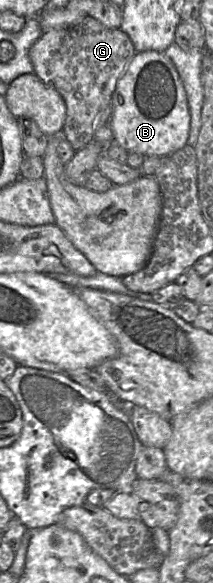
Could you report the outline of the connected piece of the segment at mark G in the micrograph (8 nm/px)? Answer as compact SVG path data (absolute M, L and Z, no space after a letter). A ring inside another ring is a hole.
M85 17L77 25L44 31L31 46L29 56L33 65L33 72L47 86L54 88L65 101L66 118L61 135L75 151L83 149L94 140L96 117L106 106L112 106L117 81L135 53L136 50L131 39L121 28L107 28L91 17Z

